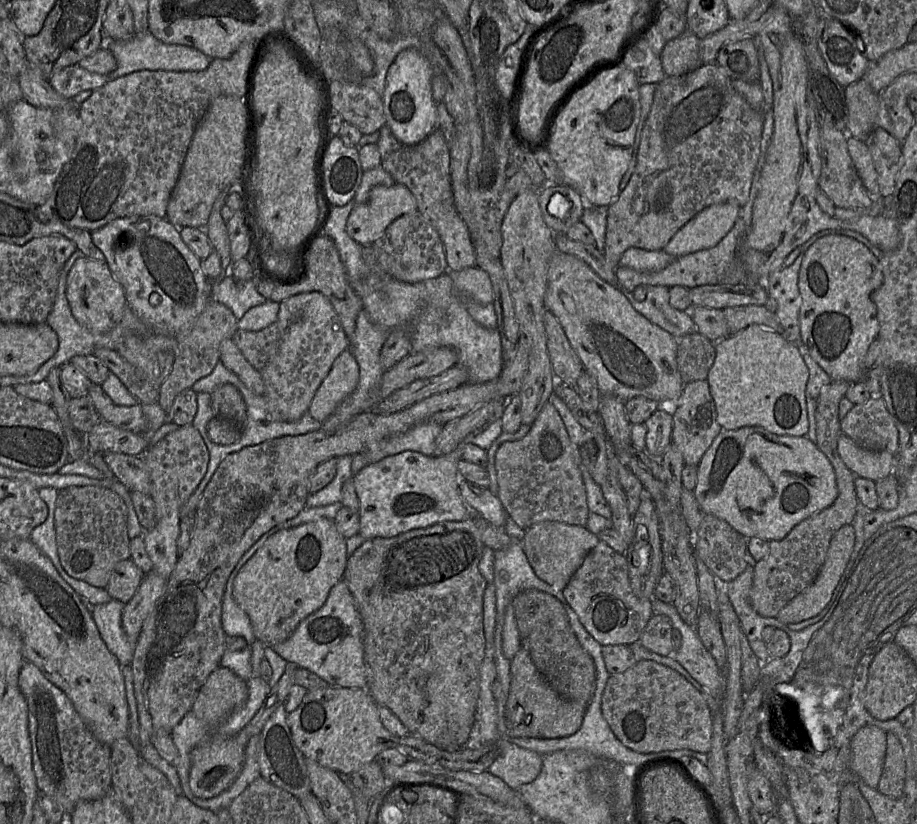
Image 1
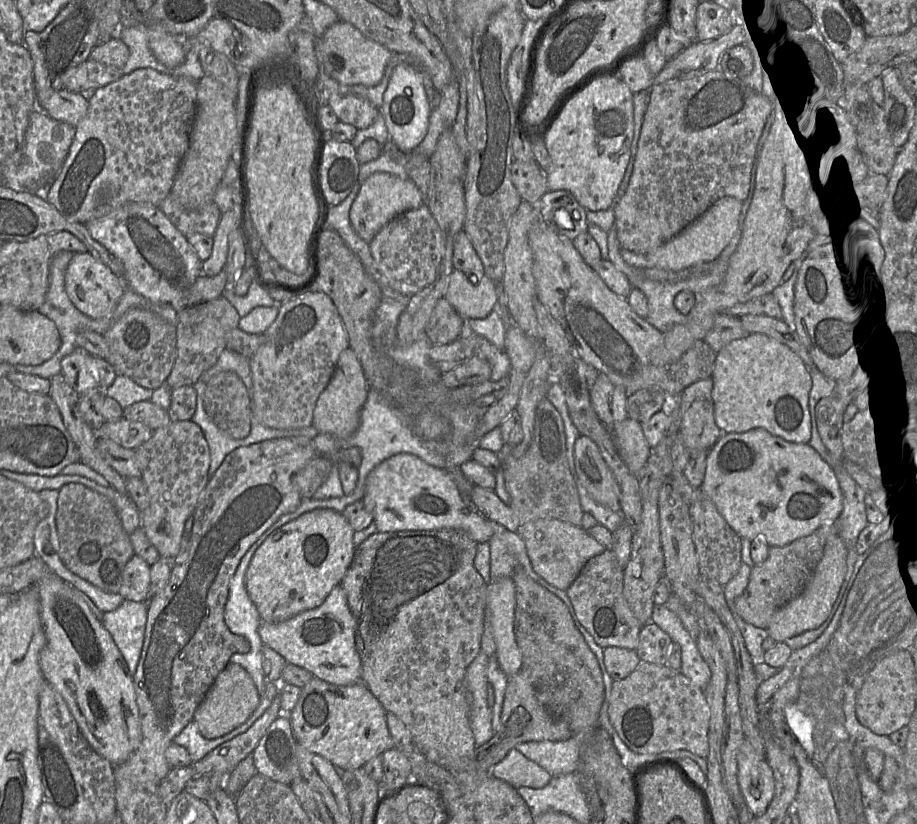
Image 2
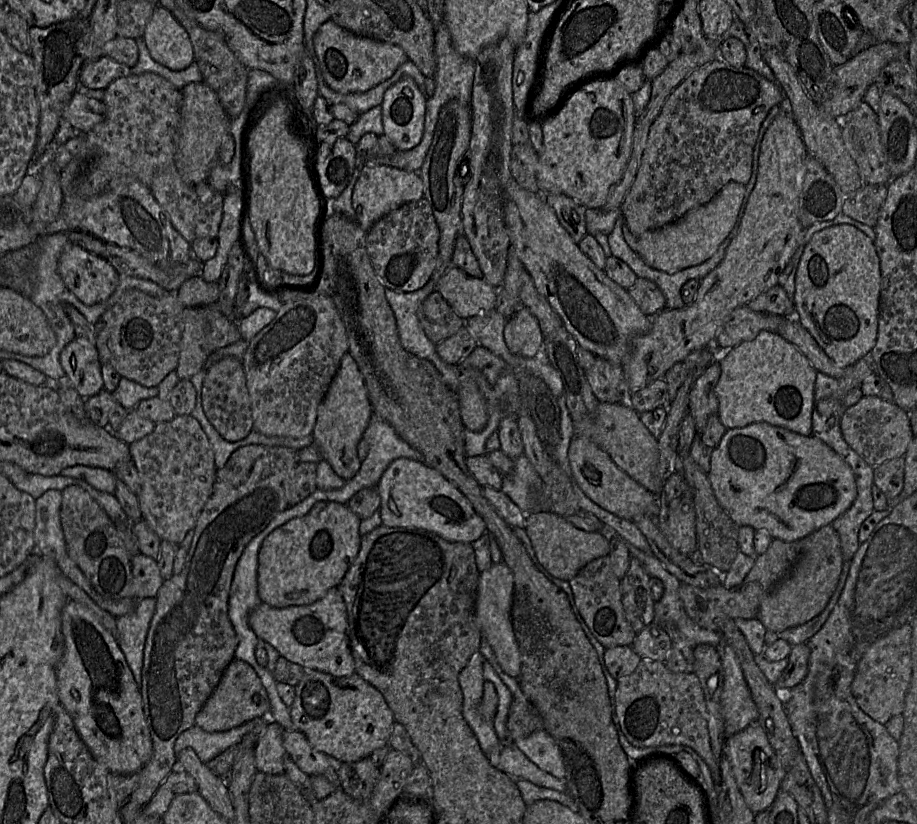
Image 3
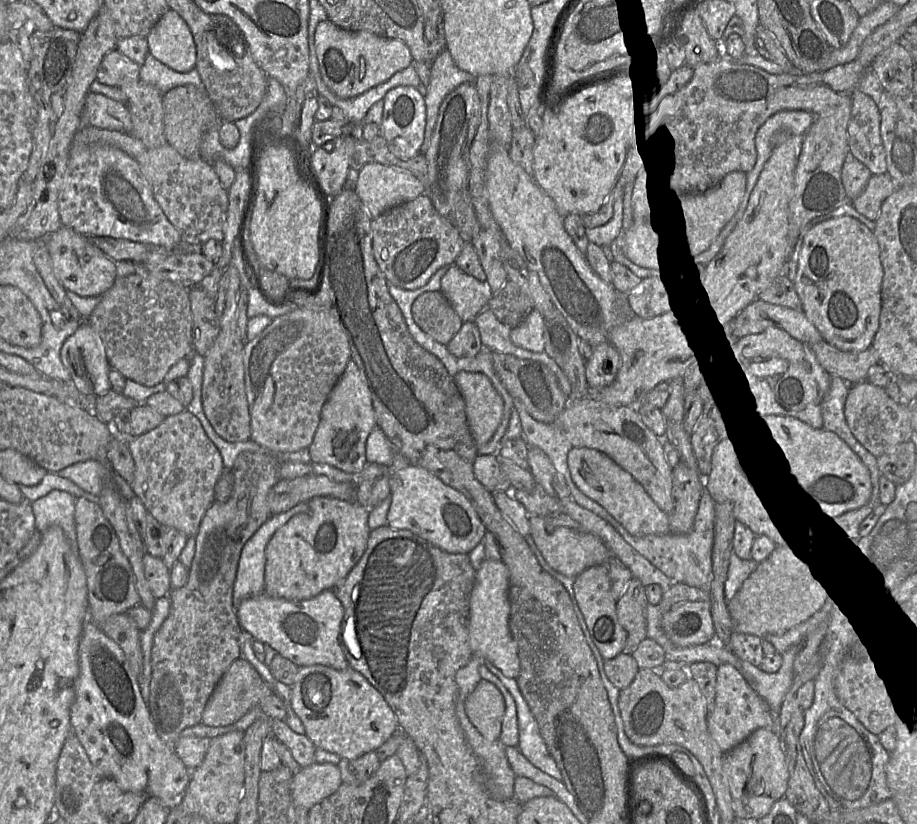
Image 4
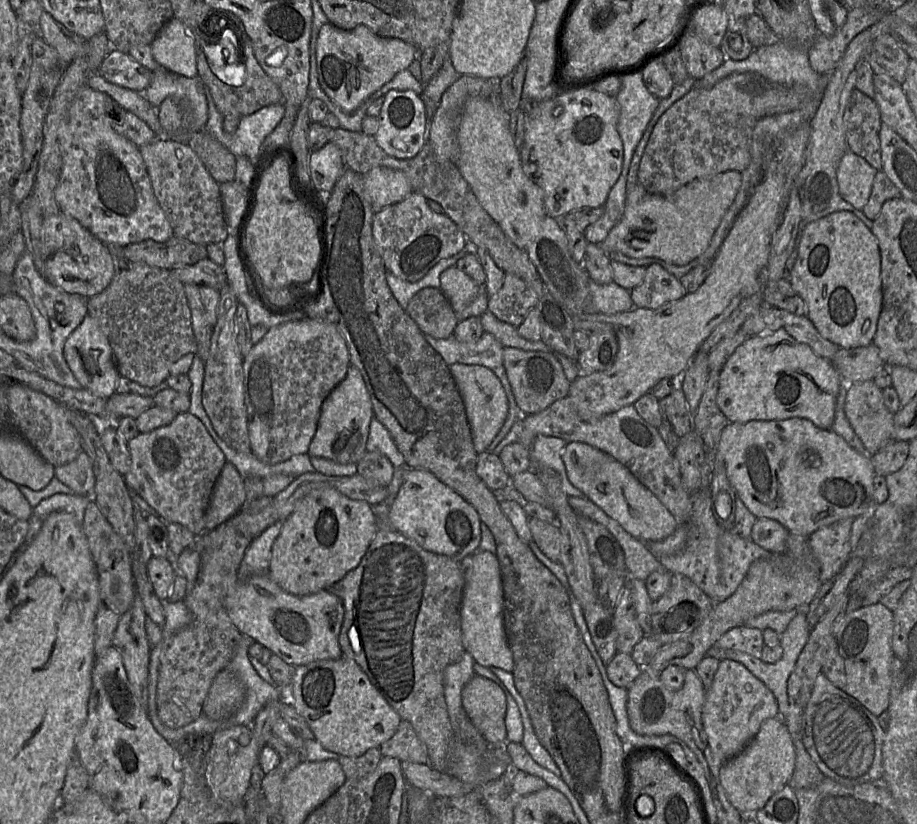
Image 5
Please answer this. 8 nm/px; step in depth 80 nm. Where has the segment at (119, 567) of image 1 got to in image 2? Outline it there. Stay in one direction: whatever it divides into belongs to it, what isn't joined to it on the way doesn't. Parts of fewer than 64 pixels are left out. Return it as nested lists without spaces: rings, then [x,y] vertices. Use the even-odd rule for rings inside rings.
[[[133,556],[123,570],[122,583],[118,594],[126,600],[146,601],[150,599],[151,566],[140,556]]]

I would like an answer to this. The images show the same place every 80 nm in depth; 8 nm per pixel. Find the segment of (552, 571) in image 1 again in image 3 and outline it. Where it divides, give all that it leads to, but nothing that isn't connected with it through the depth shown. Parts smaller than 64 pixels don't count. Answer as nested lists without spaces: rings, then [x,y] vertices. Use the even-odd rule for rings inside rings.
[[[554,513],[525,514],[525,531],[538,561],[553,577],[571,581],[590,561],[609,554],[609,541],[600,532],[587,532]]]

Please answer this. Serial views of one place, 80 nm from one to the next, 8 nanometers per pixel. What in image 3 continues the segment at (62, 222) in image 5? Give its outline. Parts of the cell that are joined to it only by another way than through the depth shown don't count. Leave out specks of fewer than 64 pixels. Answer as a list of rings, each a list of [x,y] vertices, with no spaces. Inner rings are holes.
[[[69,241],[60,255],[58,272],[69,291],[87,306],[106,301],[119,284],[119,274],[105,258]]]

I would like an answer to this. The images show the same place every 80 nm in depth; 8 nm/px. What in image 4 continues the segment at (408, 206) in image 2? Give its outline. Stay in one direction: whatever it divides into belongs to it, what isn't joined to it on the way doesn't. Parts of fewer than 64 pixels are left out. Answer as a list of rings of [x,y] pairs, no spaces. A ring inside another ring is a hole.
[[[380,163],[365,164],[351,186],[372,219],[425,193],[423,183],[410,171]]]

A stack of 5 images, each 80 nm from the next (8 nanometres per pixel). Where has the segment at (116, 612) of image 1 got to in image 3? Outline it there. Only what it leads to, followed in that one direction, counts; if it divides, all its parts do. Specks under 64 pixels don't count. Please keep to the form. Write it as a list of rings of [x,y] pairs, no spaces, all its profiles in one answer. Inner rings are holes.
[[[134,599],[134,603],[131,613],[116,617],[115,639],[140,690],[144,647],[156,599]]]

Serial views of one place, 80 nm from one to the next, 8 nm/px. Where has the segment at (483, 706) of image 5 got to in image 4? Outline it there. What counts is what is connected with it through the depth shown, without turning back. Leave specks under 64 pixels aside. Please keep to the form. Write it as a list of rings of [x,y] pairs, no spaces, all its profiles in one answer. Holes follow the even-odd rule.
[[[481,679],[465,699],[464,707],[468,719],[483,737],[499,740],[505,701],[494,684]]]

